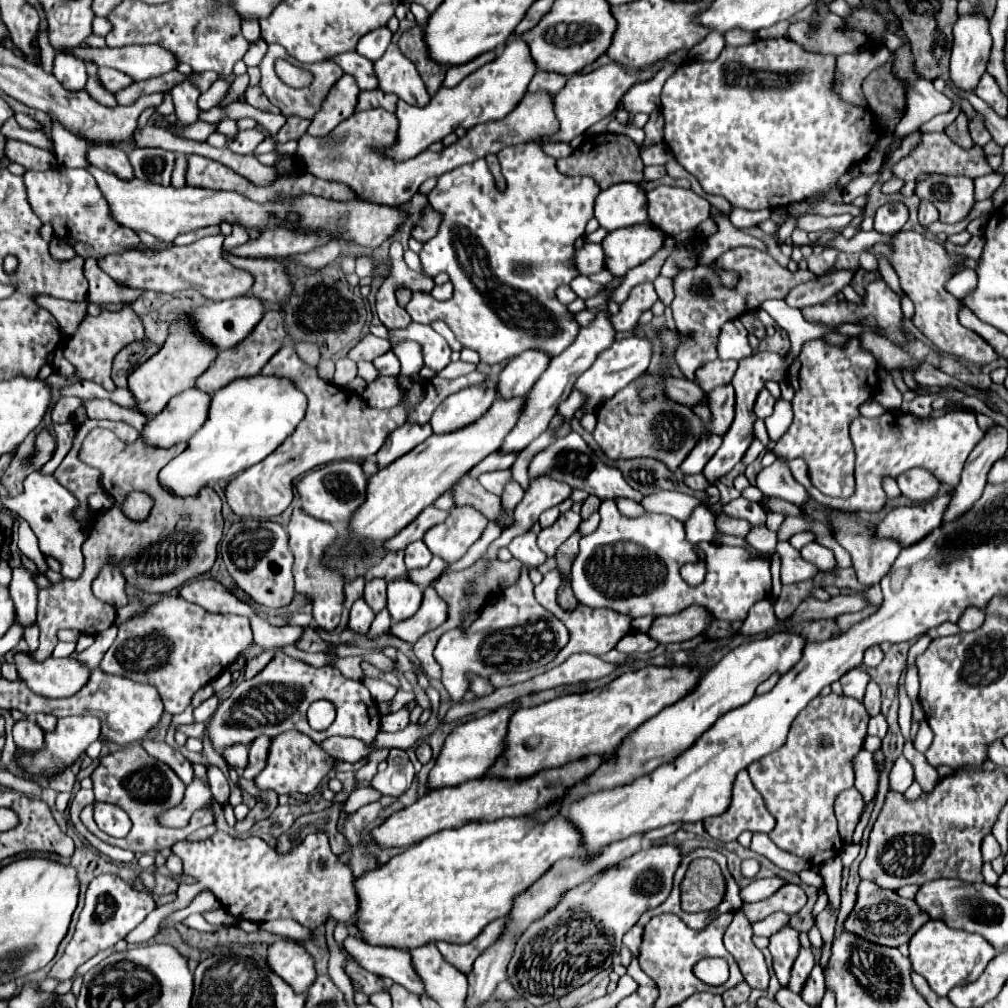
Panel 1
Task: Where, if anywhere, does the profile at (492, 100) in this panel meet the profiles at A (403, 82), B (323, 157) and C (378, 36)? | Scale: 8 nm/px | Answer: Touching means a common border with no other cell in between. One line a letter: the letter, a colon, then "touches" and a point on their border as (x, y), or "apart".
A: touches (413, 104)
B: touches (396, 141)
C: apart

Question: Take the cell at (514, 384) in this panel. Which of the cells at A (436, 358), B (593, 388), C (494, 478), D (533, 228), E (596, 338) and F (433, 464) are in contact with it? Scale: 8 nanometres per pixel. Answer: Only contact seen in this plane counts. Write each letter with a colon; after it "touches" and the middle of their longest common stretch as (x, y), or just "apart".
A: apart
B: apart
C: apart
D: touches (532, 348)
E: touches (540, 375)
F: touches (512, 397)

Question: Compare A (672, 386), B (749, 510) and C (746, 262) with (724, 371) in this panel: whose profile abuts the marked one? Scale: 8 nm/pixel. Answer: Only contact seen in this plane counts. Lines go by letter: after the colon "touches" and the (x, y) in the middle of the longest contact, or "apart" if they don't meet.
A: touches (700, 387)
B: apart
C: touches (701, 366)

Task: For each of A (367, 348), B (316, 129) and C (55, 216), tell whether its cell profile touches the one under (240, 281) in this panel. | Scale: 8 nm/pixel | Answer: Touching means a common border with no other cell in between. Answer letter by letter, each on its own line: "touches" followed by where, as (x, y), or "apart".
A: apart
B: apart
C: touches (114, 252)

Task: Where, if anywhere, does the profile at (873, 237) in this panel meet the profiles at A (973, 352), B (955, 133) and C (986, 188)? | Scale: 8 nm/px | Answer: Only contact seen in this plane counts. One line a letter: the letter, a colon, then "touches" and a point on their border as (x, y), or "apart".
A: touches (879, 242)
B: apart
C: apart

